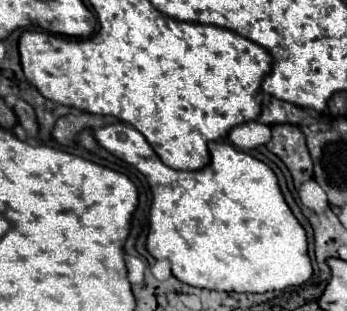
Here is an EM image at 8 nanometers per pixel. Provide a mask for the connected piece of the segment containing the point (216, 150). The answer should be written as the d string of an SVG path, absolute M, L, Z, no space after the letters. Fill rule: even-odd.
M111 123L95 129L95 139L111 155L123 159L141 171L151 187L151 215L149 215L149 235L147 251L155 259L169 259L173 265L173 275L193 287L215 289L215 291L235 291L235 293L265 293L283 291L300 286L313 275L311 259L307 255L307 237L301 223L293 217L287 207L281 189L277 185L275 173L259 159L239 151L227 141L211 141L209 153L211 161L199 171L177 171L167 167L145 137L127 123Z

